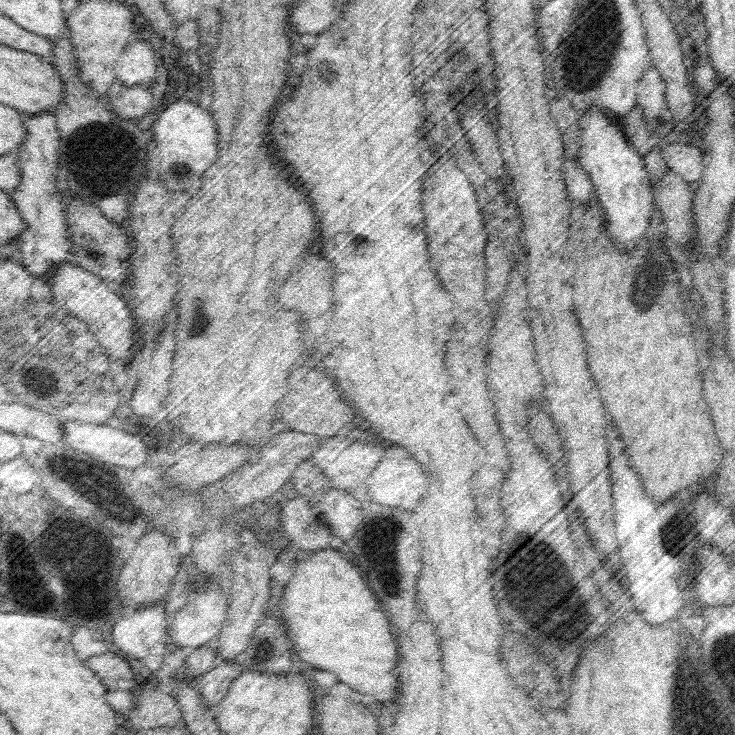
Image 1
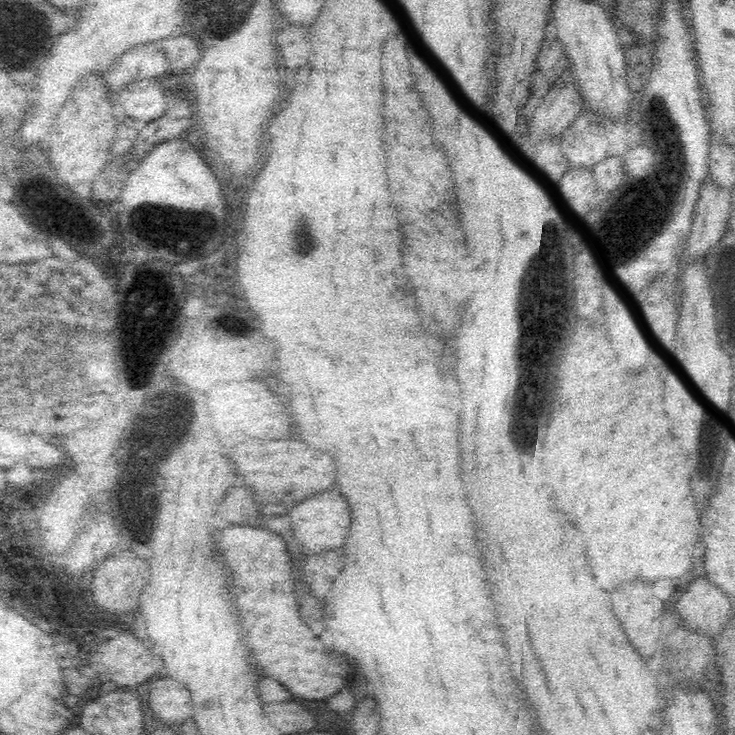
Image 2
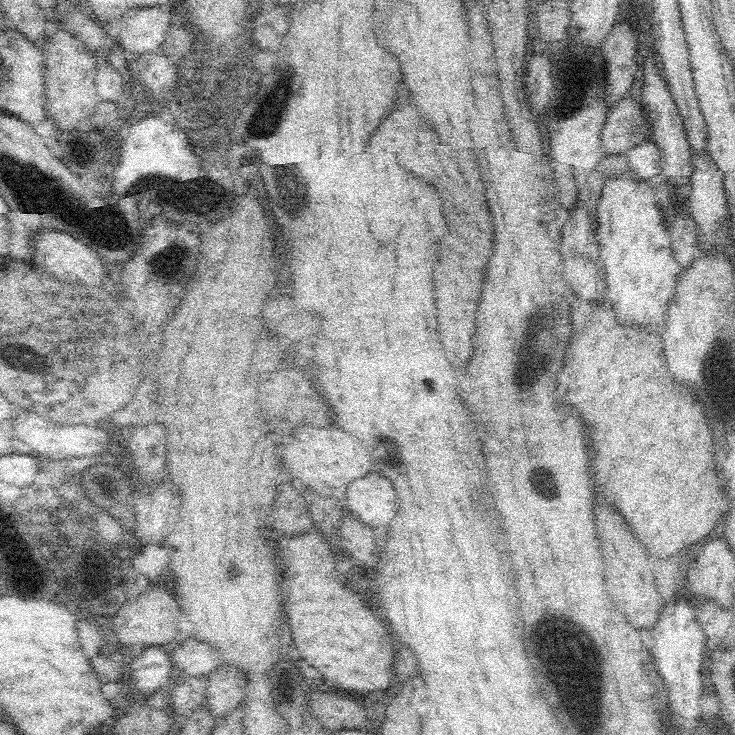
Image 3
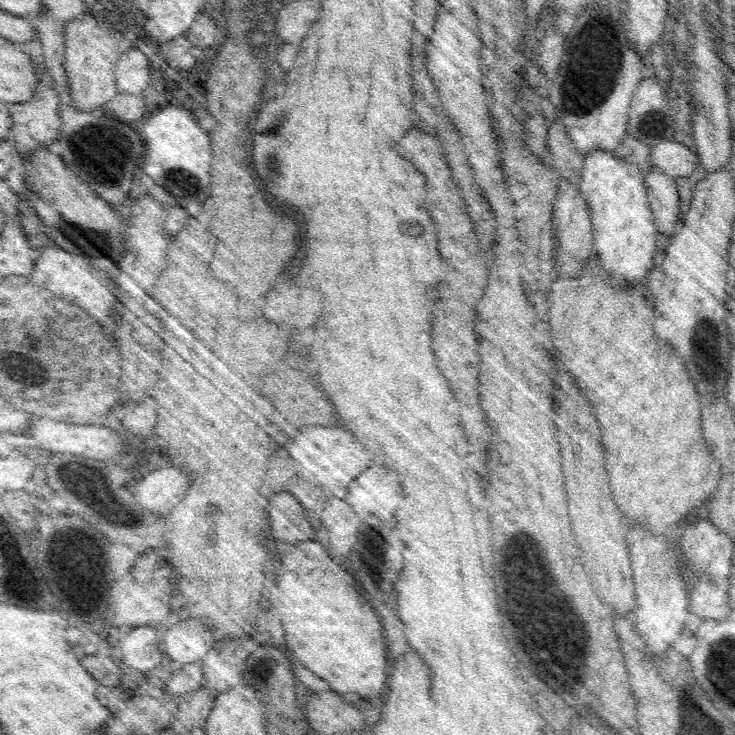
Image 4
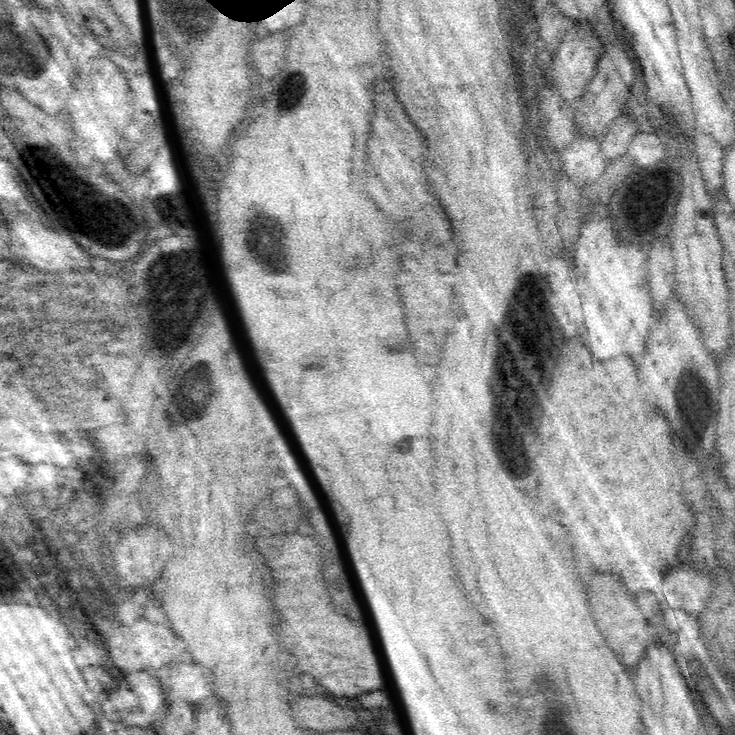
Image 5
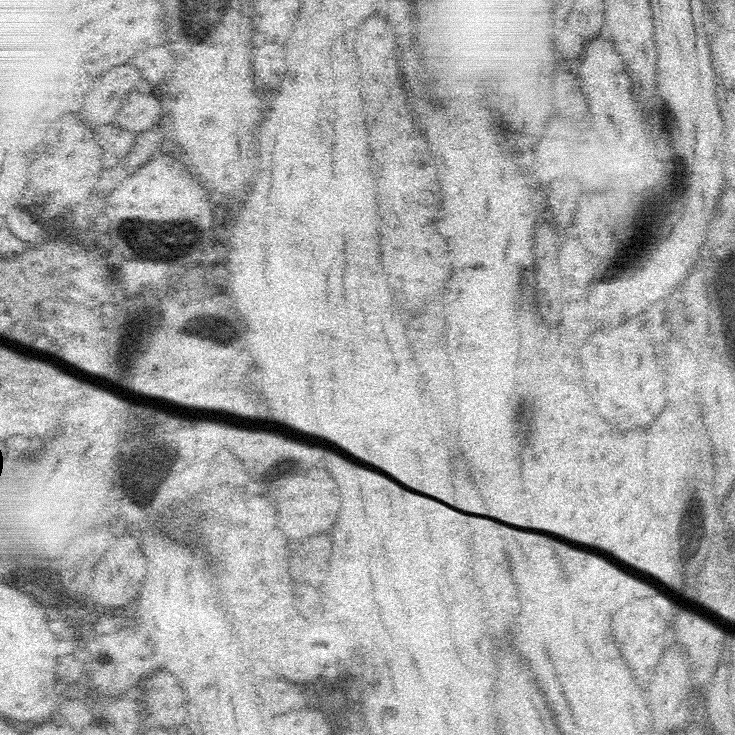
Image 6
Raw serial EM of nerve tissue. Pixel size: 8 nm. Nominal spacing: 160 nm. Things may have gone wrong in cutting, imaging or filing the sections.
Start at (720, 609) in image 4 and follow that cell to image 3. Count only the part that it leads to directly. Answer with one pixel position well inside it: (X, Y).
(722, 627)

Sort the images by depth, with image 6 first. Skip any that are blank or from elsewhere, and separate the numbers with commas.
6, 2, 5, 3, 4, 1

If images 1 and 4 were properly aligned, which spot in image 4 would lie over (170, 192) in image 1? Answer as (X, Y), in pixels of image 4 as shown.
(170, 192)

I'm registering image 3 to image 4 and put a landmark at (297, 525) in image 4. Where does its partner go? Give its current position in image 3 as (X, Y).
(313, 524)

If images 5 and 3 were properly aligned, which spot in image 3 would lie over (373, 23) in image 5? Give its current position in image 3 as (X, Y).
(363, 8)

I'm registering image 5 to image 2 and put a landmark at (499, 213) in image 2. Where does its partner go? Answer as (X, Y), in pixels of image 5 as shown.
(480, 229)

